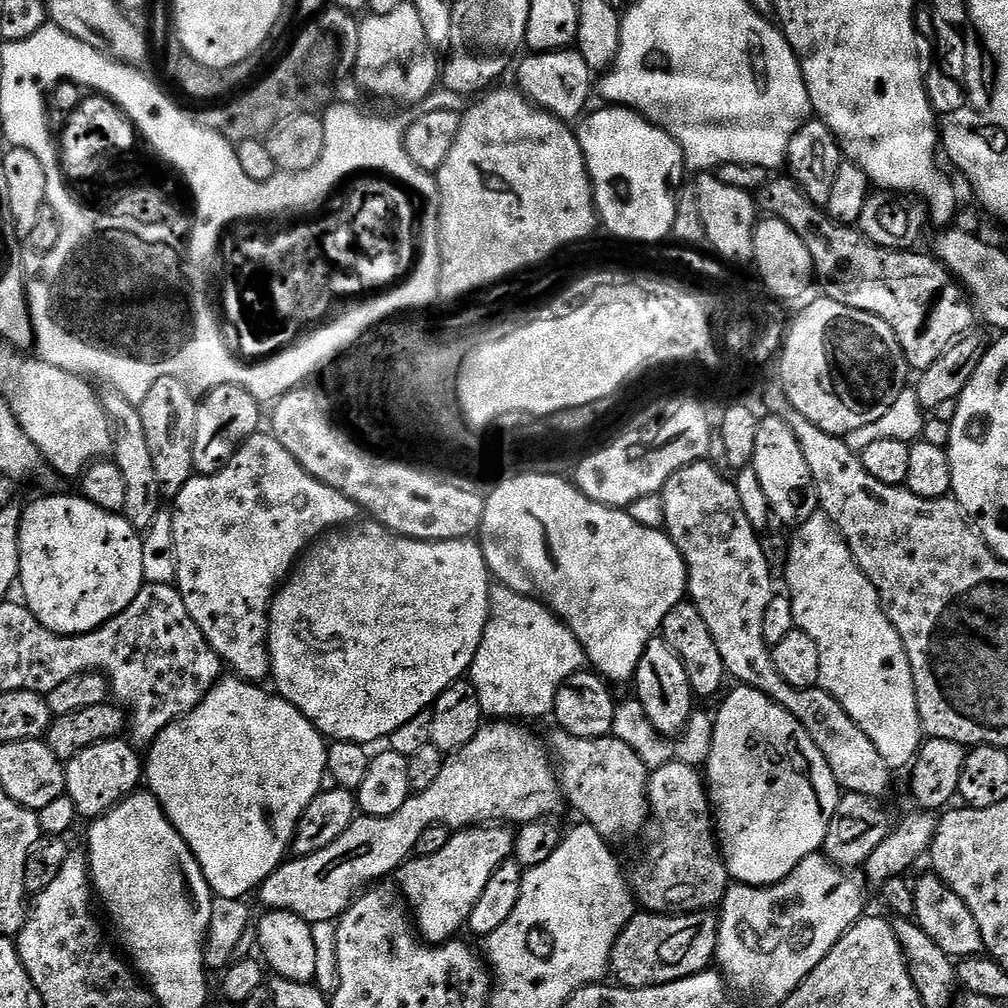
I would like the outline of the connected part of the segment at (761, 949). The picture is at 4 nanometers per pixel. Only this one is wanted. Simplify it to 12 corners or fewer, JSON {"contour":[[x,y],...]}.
{"contour":[[820,852],[729,883],[715,963],[780,1005],[865,915]]}

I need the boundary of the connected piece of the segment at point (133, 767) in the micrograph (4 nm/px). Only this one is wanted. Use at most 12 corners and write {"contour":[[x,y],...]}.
{"contour":[[103,740],[67,761],[66,795],[91,822],[137,791],[141,753]]}

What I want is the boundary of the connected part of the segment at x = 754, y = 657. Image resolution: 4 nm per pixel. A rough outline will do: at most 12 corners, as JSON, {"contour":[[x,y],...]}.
{"contour":[[709,462],[664,483],[664,528],[725,673],[804,727],[841,790],[894,772],[823,688],[774,670],[774,595],[735,483]]}

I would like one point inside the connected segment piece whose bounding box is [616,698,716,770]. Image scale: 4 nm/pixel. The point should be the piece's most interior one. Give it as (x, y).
(693, 745)

